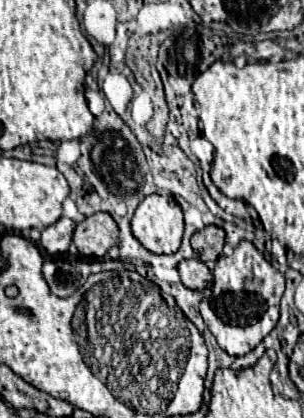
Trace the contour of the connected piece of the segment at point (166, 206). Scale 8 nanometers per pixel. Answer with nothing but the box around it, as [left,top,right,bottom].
[131,195,183,253]

